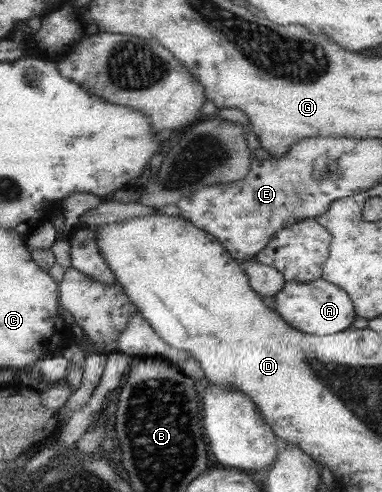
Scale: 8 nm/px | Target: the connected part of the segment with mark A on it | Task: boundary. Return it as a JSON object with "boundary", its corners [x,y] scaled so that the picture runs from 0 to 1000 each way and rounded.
{"boundary":[[[840,563],[809,573],[746,571],[715,600],[717,634],[762,667],[783,675],[846,683],[893,675],[919,663],[929,638],[924,616],[893,585],[846,569]]]}

